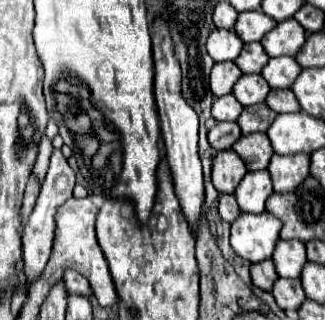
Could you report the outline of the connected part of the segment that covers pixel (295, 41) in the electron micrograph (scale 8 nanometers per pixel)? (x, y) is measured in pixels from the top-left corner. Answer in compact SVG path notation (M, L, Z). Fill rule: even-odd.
M294 18L280 22L274 30L266 34L262 46L266 54L272 56L296 56L306 42L306 30Z

